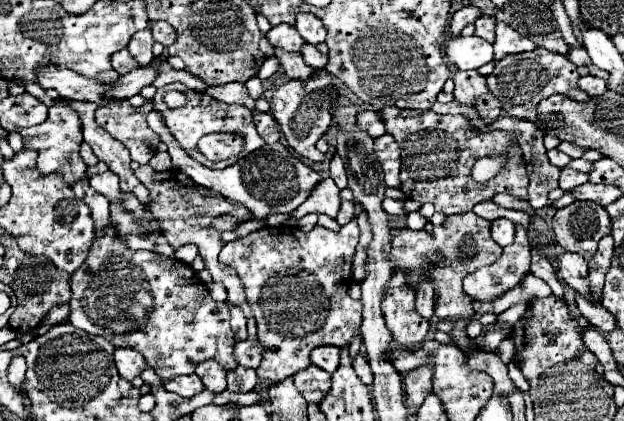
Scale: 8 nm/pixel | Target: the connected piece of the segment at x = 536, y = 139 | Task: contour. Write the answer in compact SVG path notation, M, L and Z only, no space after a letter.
M436 102L432 106L432 110L436 114L460 114L464 118L472 118L476 130L484 132L484 130L506 130L506 132L514 132L516 134L516 140L520 142L520 148L524 152L524 160L526 160L526 166L528 166L528 176L530 176L530 186L528 186L528 202L532 208L546 208L550 204L548 200L548 192L558 188L558 174L560 174L560 168L552 166L546 158L546 148L542 144L542 138L544 138L544 132L536 128L536 124L528 122L528 120L518 120L518 118L512 118L512 116L504 116L504 118L498 118L494 124L486 124L482 118L478 118L476 110L472 110L470 106L460 106L456 102L448 102L448 104L440 104Z

